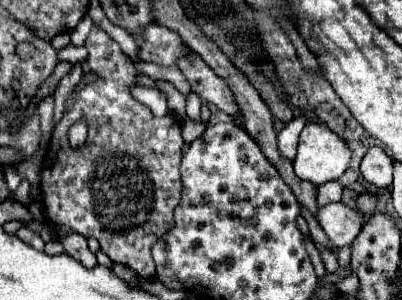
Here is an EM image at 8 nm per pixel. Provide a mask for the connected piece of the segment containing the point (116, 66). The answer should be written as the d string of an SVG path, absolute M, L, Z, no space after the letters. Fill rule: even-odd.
M92 27L84 47L88 49L88 59L82 63L82 73L88 75L88 73L94 73L96 75L96 81L92 85L86 85L86 89L80 91L76 103L72 105L70 111L64 113L62 121L54 127L54 133L52 133L52 141L50 141L50 149L48 149L48 155L46 155L46 161L44 161L44 167L42 167L42 181L40 181L40 187L42 187L42 201L44 201L44 207L46 207L46 215L50 219L52 225L60 227L60 225L70 225L72 229L76 229L80 235L84 237L96 237L100 241L100 247L102 251L114 261L114 263L122 263L126 267L130 267L132 271L136 271L140 277L148 279L148 277L154 277L156 275L156 265L152 261L152 255L150 255L150 247L154 241L158 241L166 231L170 231L174 227L174 209L176 205L180 203L180 195L182 195L182 183L180 183L180 159L182 159L182 145L184 145L184 139L182 139L182 127L180 127L180 119L174 117L174 115L166 115L166 117L154 117L152 111L140 103L138 99L132 97L132 89L138 87L138 71L134 67L134 63L130 61L130 57L118 47L118 43L100 27ZM80 117L84 117L88 121L88 139L82 147L74 149L70 147L68 143L68 127L78 121Z

